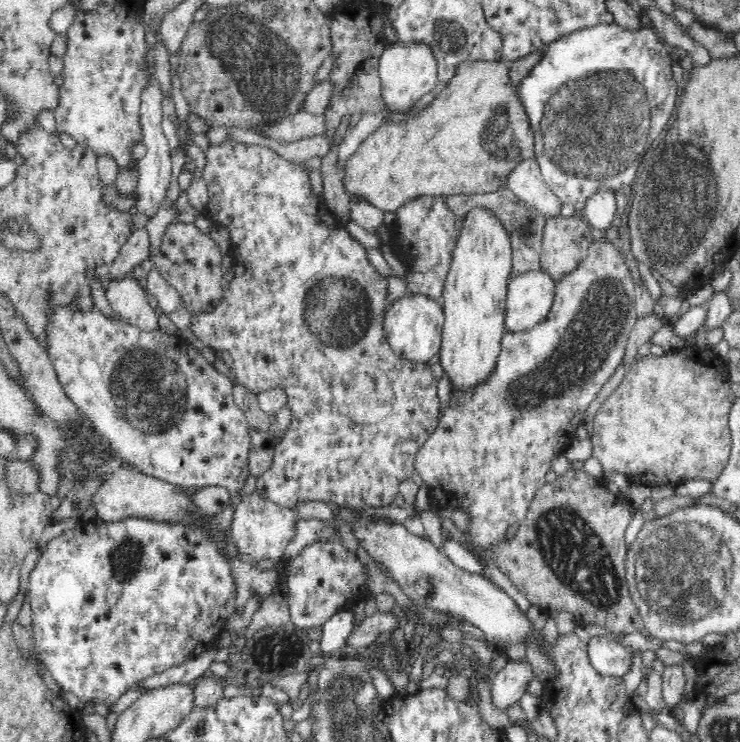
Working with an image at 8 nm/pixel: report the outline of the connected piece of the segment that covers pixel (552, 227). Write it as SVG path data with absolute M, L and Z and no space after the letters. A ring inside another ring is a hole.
M561 215L548 217L545 220L541 239L541 268L557 283L561 278L573 271L587 256L590 244L593 242L592 227L580 218L563 218Z

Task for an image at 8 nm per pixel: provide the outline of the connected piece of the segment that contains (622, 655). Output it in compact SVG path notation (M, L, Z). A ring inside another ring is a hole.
M608 635L606 642L604 642L604 638L594 638L594 640L590 640L590 650L587 650L587 652L590 653L590 663L592 667L607 679L627 675L631 671L633 658L635 658L637 651L636 648L630 648L623 644L622 639L620 639L620 637L614 637L614 635Z

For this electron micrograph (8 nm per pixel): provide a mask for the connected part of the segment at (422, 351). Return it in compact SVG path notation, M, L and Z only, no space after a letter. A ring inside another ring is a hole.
M407 293L385 312L383 330L387 336L387 343L396 354L417 363L426 363L440 351L444 322L442 302L422 294Z

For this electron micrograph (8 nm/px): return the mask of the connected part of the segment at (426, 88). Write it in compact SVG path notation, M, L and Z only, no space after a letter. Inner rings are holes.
M399 42L385 48L379 58L381 96L384 101L382 110L390 113L408 112L418 106L418 101L426 92L438 90L437 64L432 49L426 44Z

